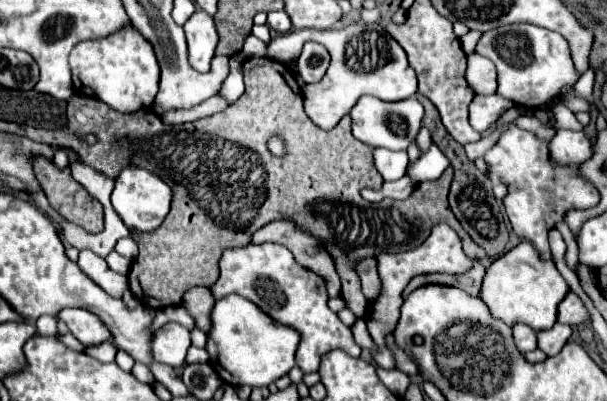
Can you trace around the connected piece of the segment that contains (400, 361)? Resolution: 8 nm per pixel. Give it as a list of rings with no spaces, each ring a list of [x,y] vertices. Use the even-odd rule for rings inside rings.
[[[389,336],[387,338],[387,342],[389,342],[389,348],[393,350],[393,354],[395,354],[395,360],[397,360],[397,368],[401,370],[401,372],[405,372],[407,376],[415,376],[417,374],[417,366],[415,366],[415,362],[403,352],[403,350],[397,350],[397,346],[395,346],[395,342],[393,342],[393,336]]]

